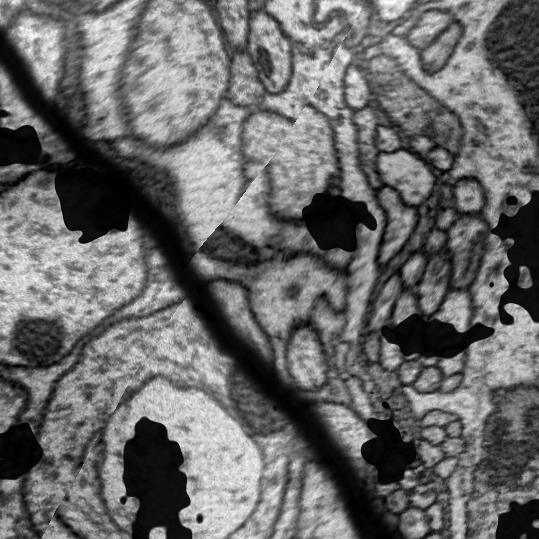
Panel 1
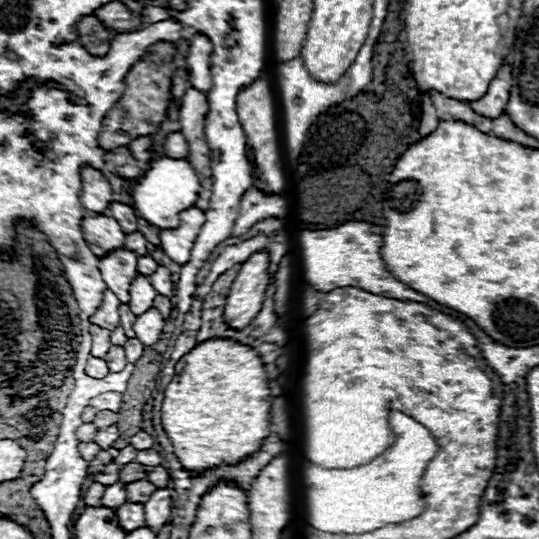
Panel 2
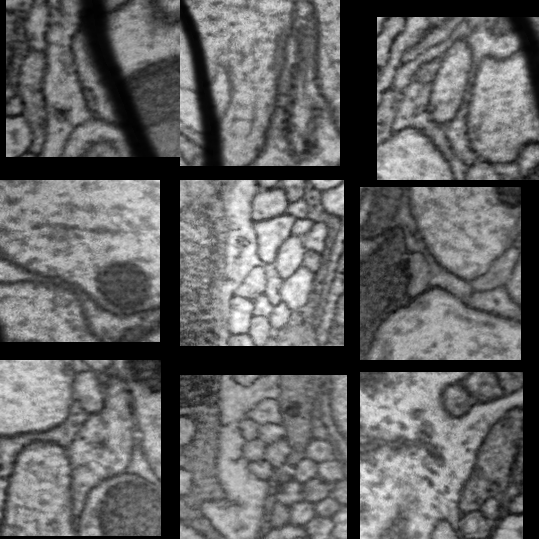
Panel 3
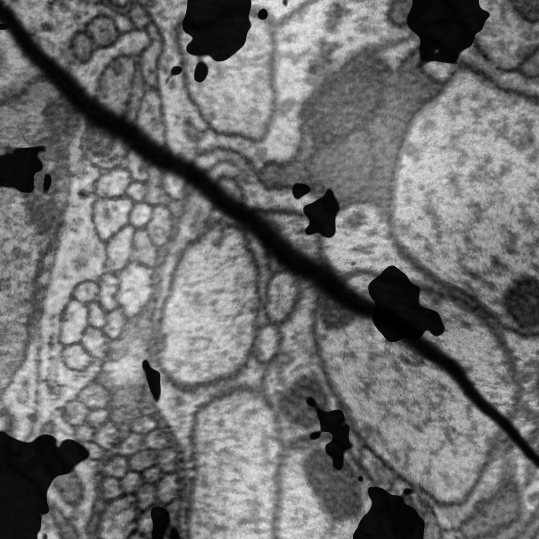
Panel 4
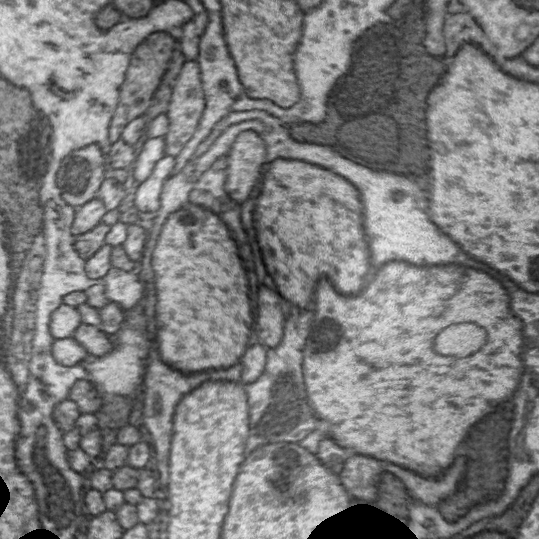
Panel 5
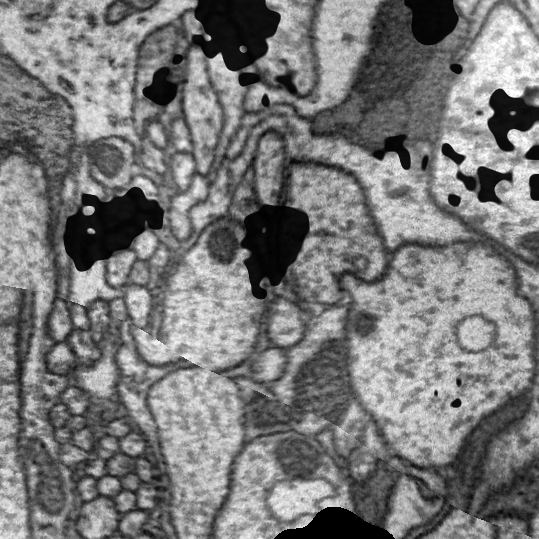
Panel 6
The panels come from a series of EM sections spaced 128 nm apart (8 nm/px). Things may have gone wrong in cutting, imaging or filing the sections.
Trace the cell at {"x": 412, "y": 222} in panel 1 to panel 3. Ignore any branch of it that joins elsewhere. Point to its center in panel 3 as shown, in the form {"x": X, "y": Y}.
{"x": 336, "y": 203}

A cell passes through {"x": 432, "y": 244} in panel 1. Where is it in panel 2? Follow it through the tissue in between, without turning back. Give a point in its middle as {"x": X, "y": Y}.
{"x": 136, "y": 245}

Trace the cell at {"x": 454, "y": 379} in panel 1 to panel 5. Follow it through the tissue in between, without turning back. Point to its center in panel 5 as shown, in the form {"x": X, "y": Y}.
{"x": 66, "y": 351}

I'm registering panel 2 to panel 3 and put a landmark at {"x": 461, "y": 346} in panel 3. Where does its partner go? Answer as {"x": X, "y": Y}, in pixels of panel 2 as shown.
{"x": 483, "y": 158}

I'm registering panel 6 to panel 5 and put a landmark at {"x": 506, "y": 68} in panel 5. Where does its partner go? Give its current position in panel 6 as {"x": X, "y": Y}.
{"x": 538, "y": 56}

